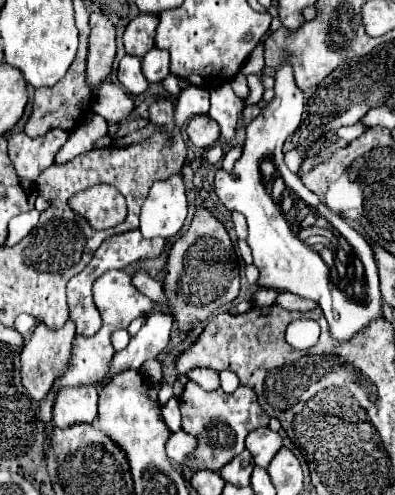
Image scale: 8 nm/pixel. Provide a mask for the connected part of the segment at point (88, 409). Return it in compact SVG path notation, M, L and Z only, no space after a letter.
M94 385L66 387L58 391L54 399L54 415L52 421L58 427L70 427L72 423L92 423L96 419L98 391Z

